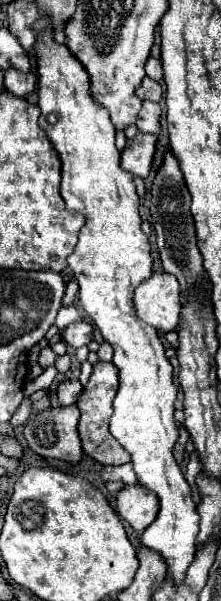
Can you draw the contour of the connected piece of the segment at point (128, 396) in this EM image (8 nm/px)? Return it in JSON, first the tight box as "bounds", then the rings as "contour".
{"bounds":[31,17,199,585],"contour":[[[41,17],[31,25],[37,33],[37,71],[41,75],[39,79],[39,109],[41,119],[39,125],[47,133],[47,137],[53,141],[59,159],[63,163],[63,179],[61,179],[61,197],[67,203],[69,211],[81,211],[85,217],[85,225],[79,231],[79,241],[73,249],[73,253],[67,257],[67,265],[71,273],[75,275],[79,283],[79,305],[89,315],[91,323],[101,331],[103,339],[109,341],[115,349],[113,365],[119,369],[119,391],[113,401],[113,415],[109,431],[111,435],[129,451],[137,479],[141,485],[157,493],[161,501],[161,509],[153,525],[141,535],[141,543],[149,549],[159,551],[165,557],[167,573],[175,579],[175,585],[181,585],[185,579],[185,571],[191,565],[195,557],[197,547],[197,533],[199,533],[199,515],[197,507],[191,499],[191,487],[185,481],[185,475],[181,473],[179,465],[173,459],[173,445],[179,439],[177,425],[173,419],[175,413],[175,399],[177,399],[177,387],[173,385],[173,367],[169,359],[165,357],[163,343],[157,335],[157,329],[143,323],[133,307],[133,291],[135,287],[151,277],[151,249],[149,239],[141,231],[141,217],[139,217],[139,197],[135,193],[133,177],[121,167],[119,151],[115,147],[115,127],[111,125],[111,119],[107,117],[107,109],[97,105],[89,95],[89,81],[83,65],[75,61],[75,57],[69,53],[65,45],[59,45],[53,41],[53,25],[49,17]]]}

